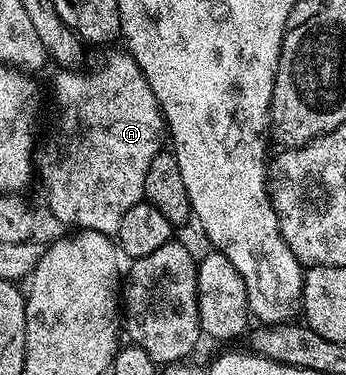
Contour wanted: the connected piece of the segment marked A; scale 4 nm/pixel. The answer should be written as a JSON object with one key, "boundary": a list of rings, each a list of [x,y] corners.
{"boundary":[[[119,49],[114,51],[106,60],[102,67],[95,71],[82,71],[83,69],[58,69],[54,75],[54,107],[58,110],[58,120],[54,123],[54,132],[46,139],[46,148],[40,151],[40,179],[46,182],[46,203],[50,206],[50,211],[62,223],[71,223],[74,229],[98,230],[102,234],[111,237],[117,236],[120,229],[120,221],[124,221],[124,213],[132,209],[132,205],[143,202],[144,199],[144,177],[148,177],[148,165],[152,165],[152,159],[164,150],[164,143],[168,135],[166,121],[162,117],[162,110],[158,107],[156,97],[136,61],[130,56],[129,51]]]}

